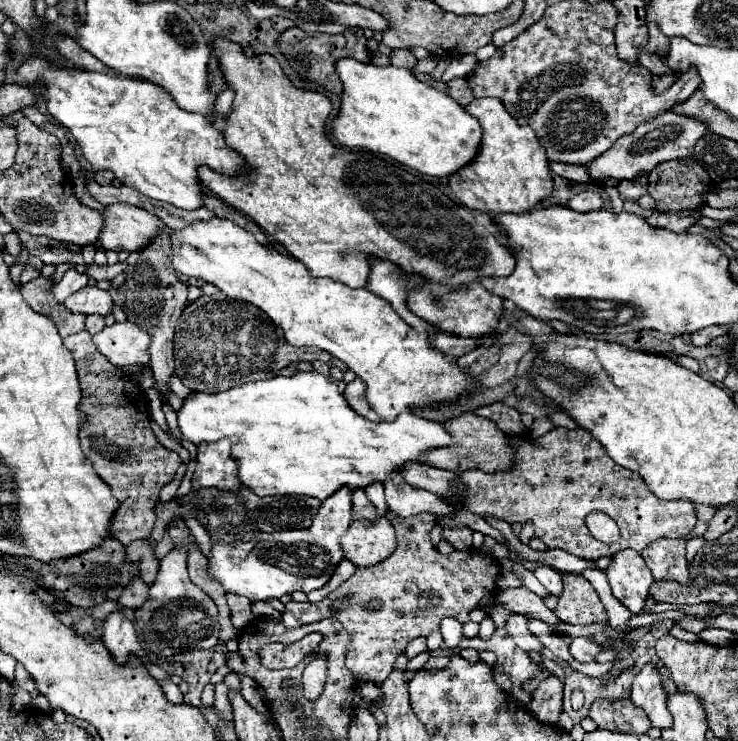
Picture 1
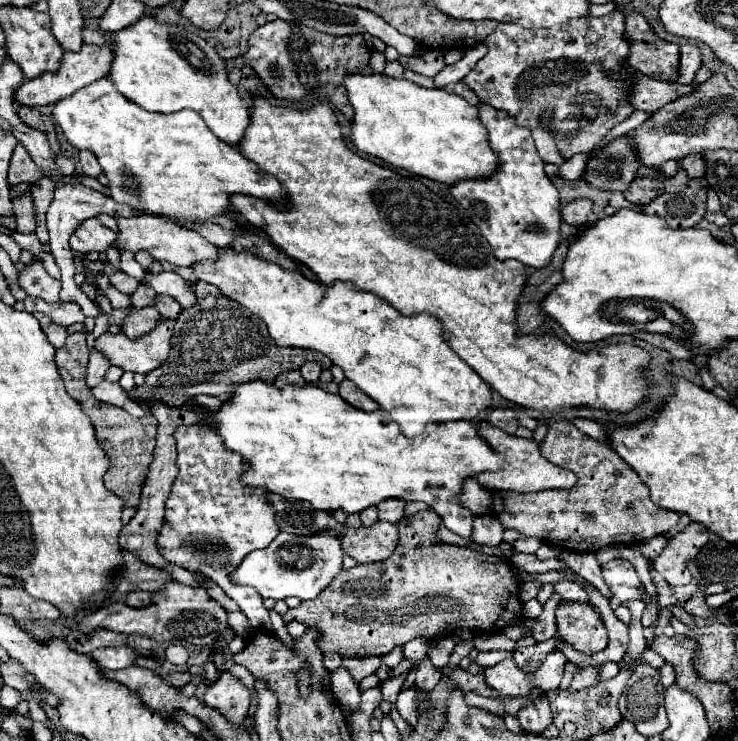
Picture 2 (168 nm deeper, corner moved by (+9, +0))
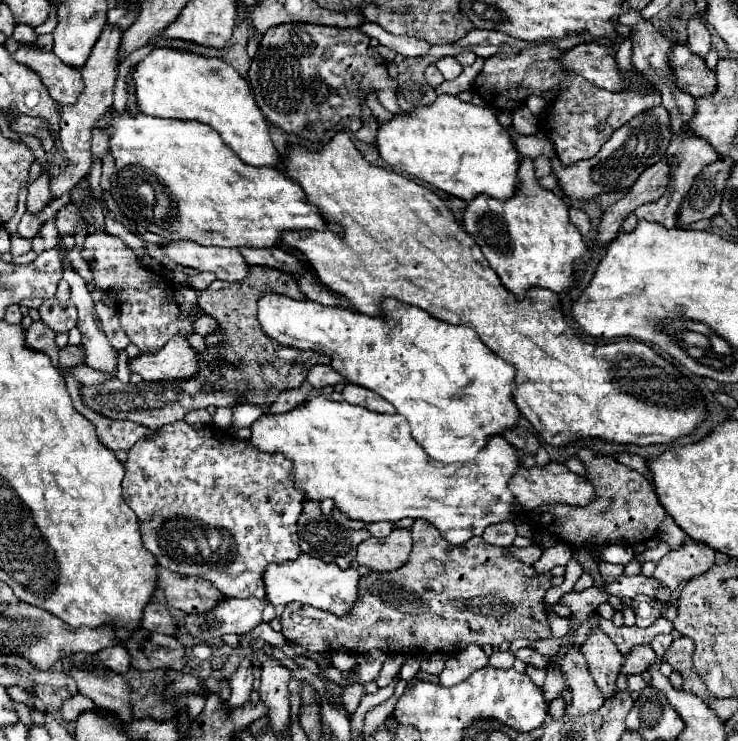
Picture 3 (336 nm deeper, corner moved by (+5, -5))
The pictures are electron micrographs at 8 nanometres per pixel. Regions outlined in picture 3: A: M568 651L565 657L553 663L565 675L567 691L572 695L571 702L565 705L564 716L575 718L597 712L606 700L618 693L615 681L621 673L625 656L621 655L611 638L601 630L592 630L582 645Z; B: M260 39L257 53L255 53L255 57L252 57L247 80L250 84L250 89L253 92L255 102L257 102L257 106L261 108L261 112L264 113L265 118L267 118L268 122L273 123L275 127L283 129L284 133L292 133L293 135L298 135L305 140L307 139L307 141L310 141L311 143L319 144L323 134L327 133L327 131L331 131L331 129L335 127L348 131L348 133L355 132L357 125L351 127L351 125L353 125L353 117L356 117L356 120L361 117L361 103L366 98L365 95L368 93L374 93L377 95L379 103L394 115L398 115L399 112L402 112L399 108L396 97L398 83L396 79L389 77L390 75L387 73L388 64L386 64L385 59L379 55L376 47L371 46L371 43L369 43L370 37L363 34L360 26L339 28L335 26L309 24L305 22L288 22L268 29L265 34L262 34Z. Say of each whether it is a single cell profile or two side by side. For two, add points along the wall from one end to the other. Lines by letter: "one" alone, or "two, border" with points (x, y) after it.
A: two, border (578, 647), (584, 657), (590, 675), (605, 700)
B: one

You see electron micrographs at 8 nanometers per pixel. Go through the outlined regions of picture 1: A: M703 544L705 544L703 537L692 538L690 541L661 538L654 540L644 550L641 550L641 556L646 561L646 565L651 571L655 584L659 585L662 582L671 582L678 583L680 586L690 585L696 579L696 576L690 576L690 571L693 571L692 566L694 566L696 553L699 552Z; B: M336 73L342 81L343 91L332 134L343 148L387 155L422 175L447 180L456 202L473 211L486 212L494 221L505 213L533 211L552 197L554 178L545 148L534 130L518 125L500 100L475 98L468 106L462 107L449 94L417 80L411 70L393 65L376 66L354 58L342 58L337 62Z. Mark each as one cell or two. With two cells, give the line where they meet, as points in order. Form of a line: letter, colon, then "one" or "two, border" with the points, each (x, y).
A: two, border (687, 541), (684, 546), (684, 555), (686, 564), (691, 568)
B: two, border (464, 109), (479, 121), (482, 131), (481, 143), (475, 157), (447, 180)

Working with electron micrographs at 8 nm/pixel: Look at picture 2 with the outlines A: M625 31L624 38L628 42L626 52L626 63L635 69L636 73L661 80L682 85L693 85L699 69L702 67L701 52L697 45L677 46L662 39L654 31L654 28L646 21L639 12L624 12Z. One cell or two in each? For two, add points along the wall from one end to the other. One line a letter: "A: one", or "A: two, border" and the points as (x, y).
A: two, border (680, 47), (678, 65), (676, 82)

